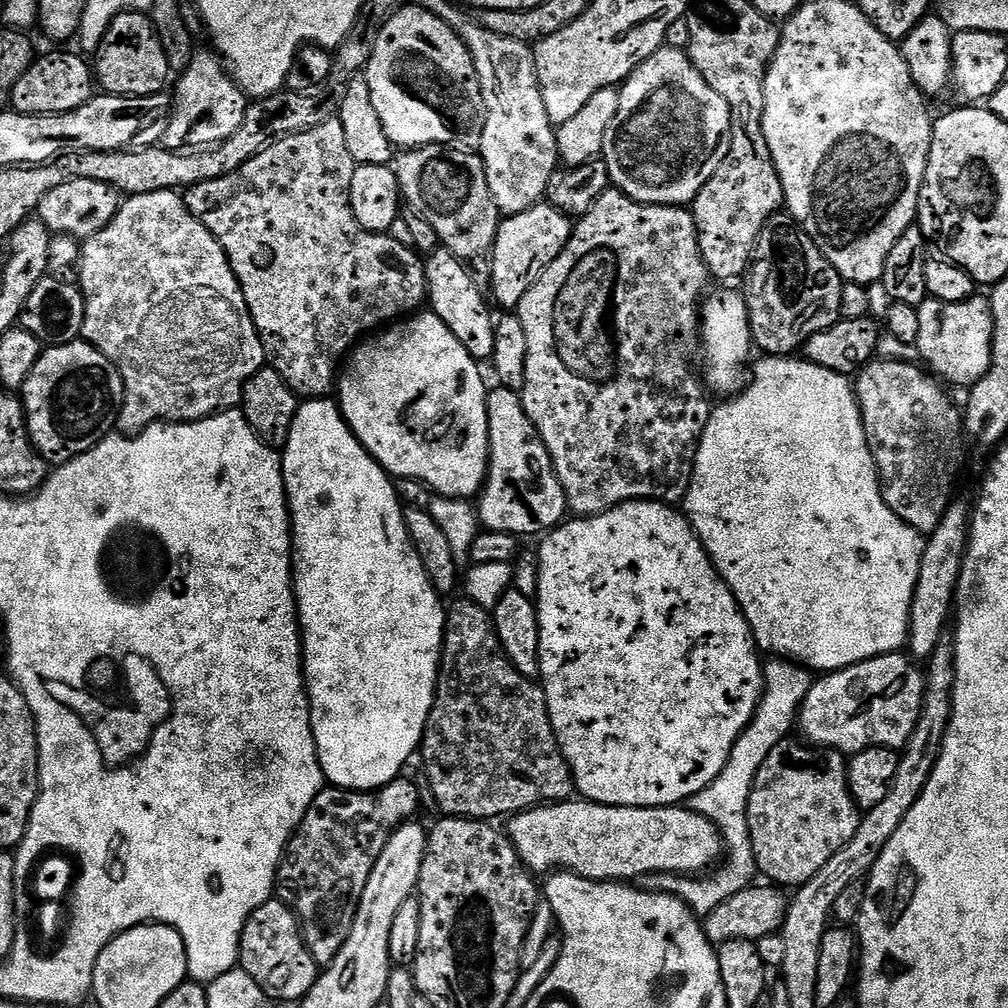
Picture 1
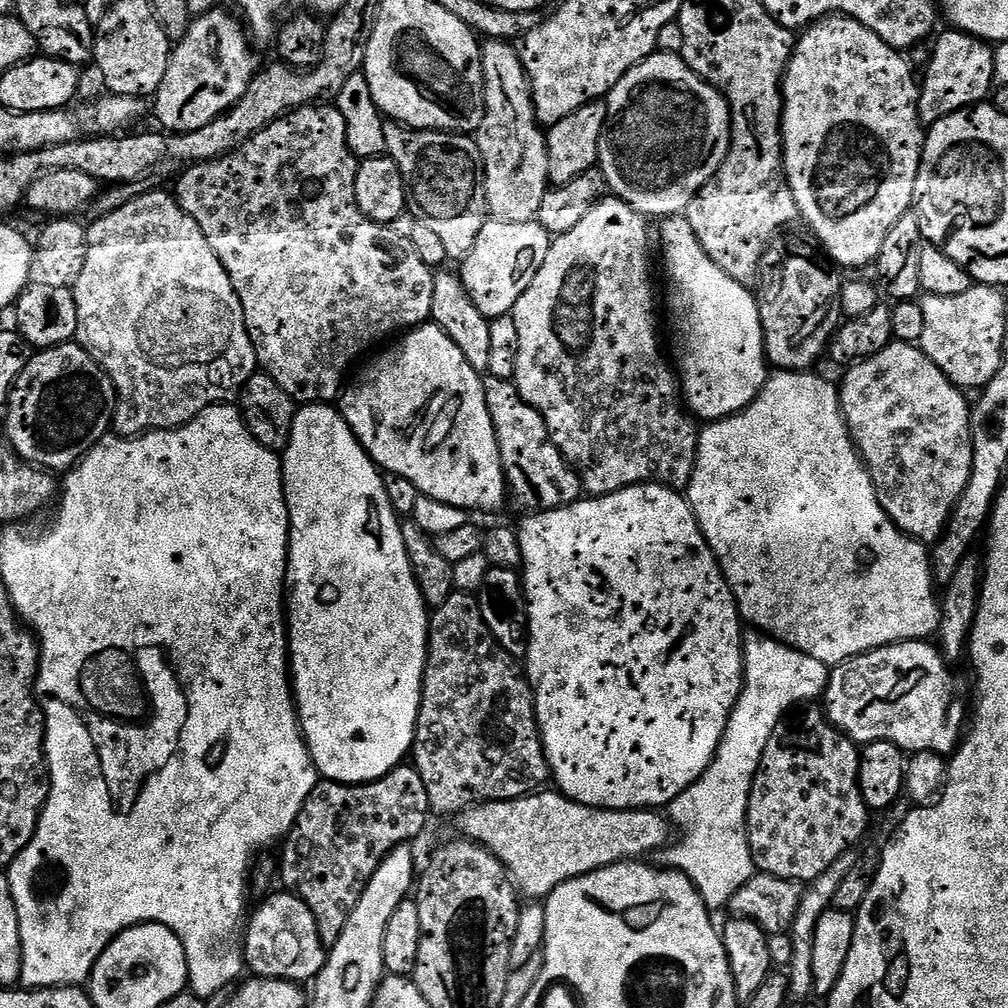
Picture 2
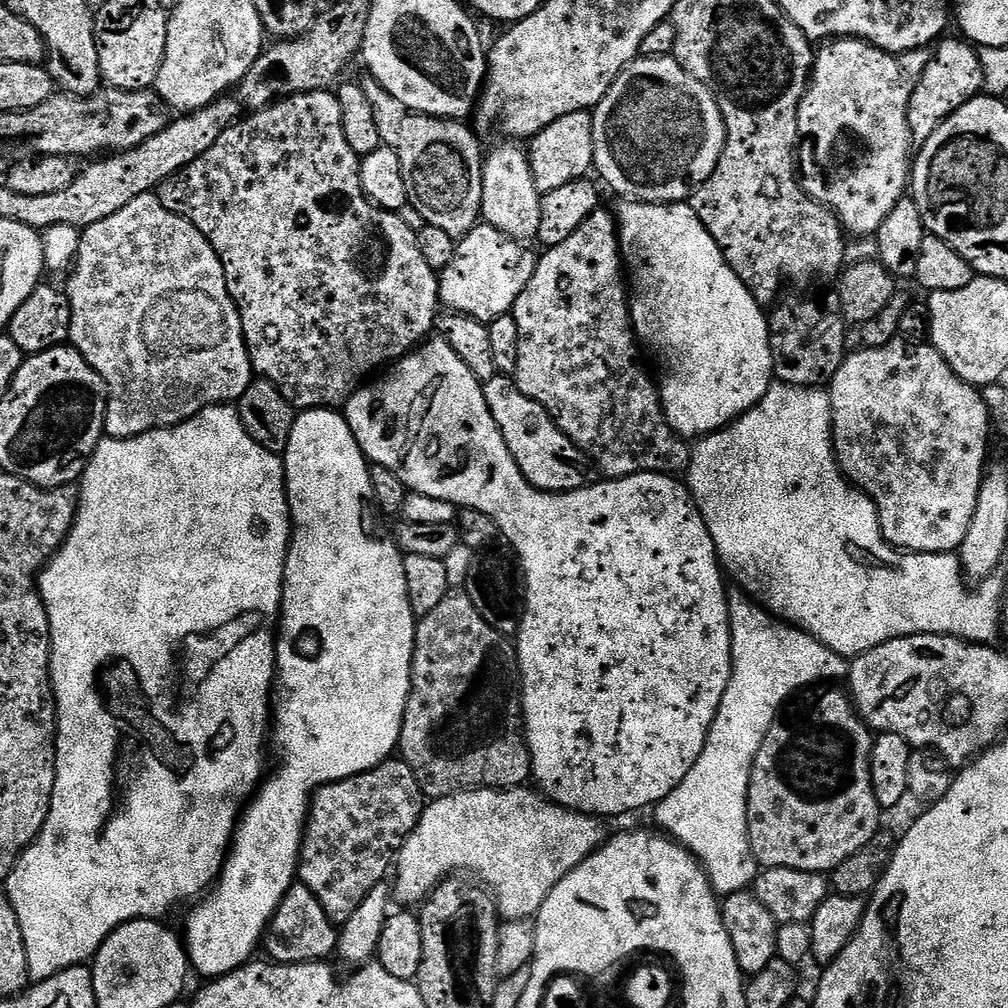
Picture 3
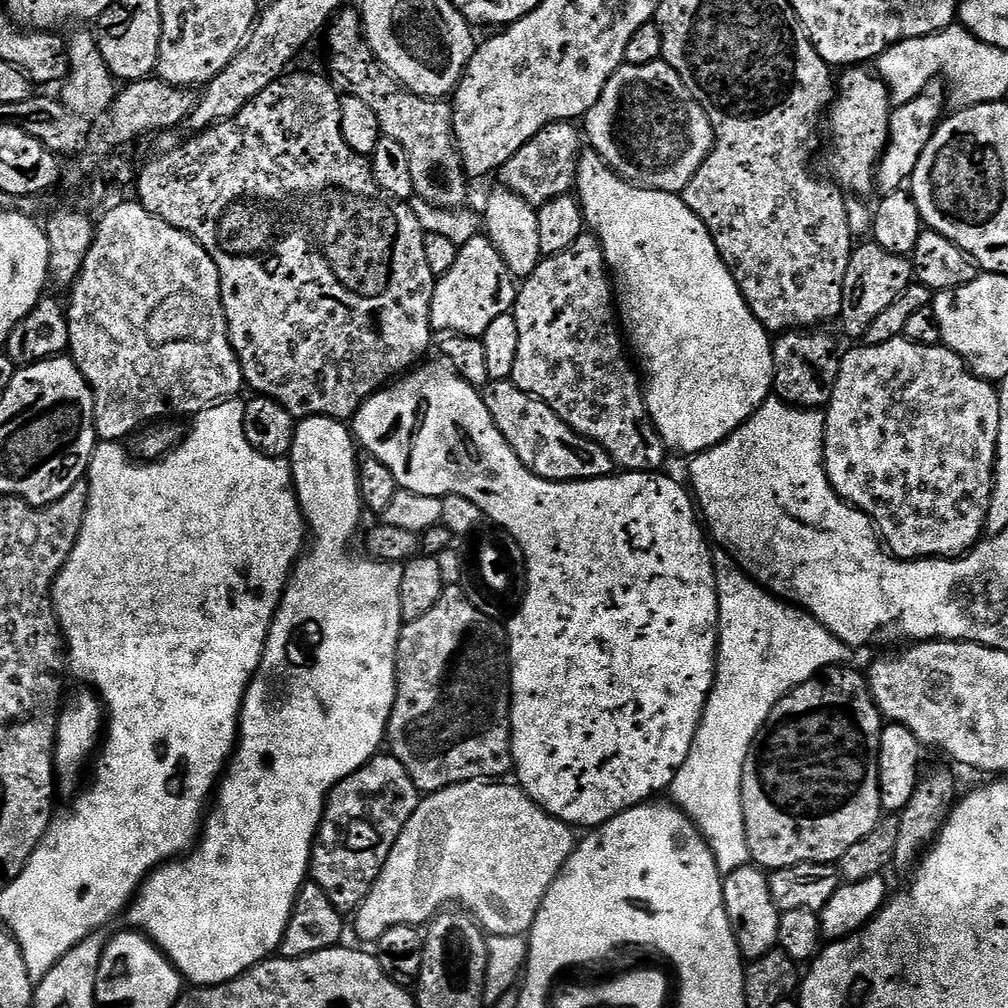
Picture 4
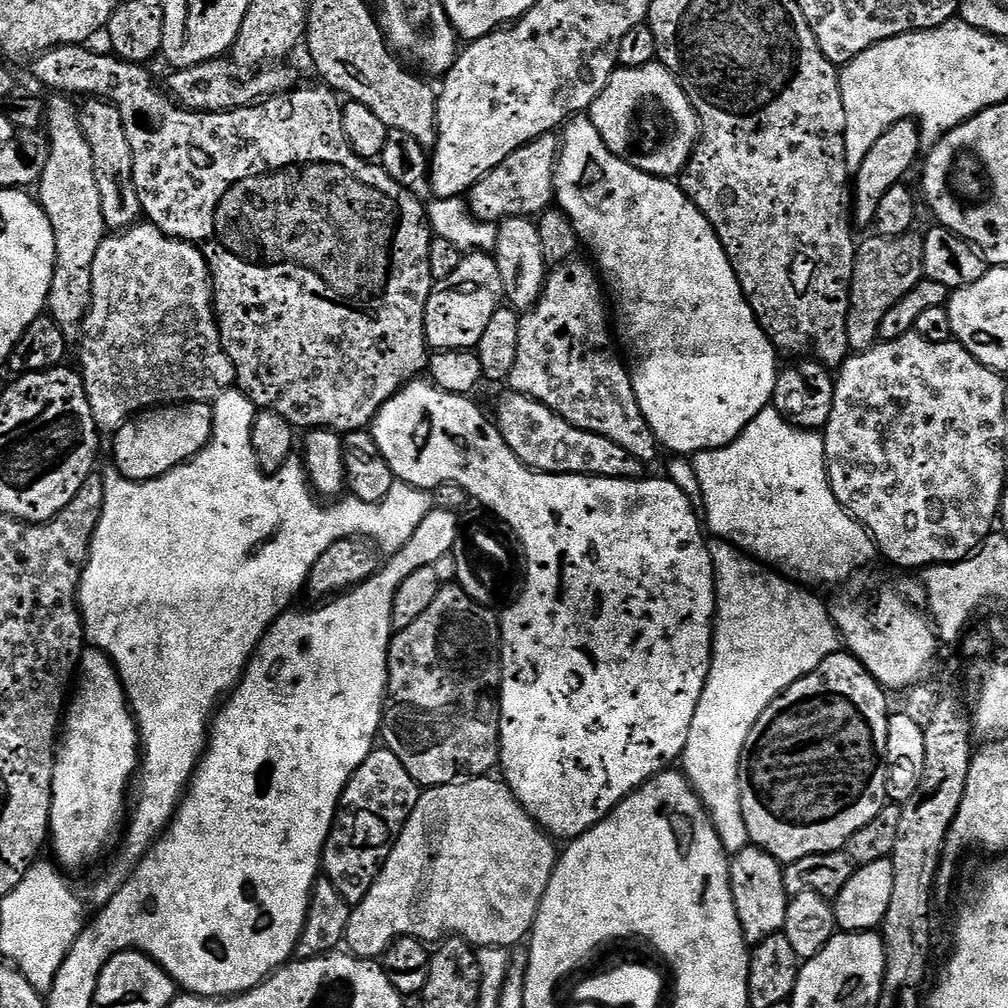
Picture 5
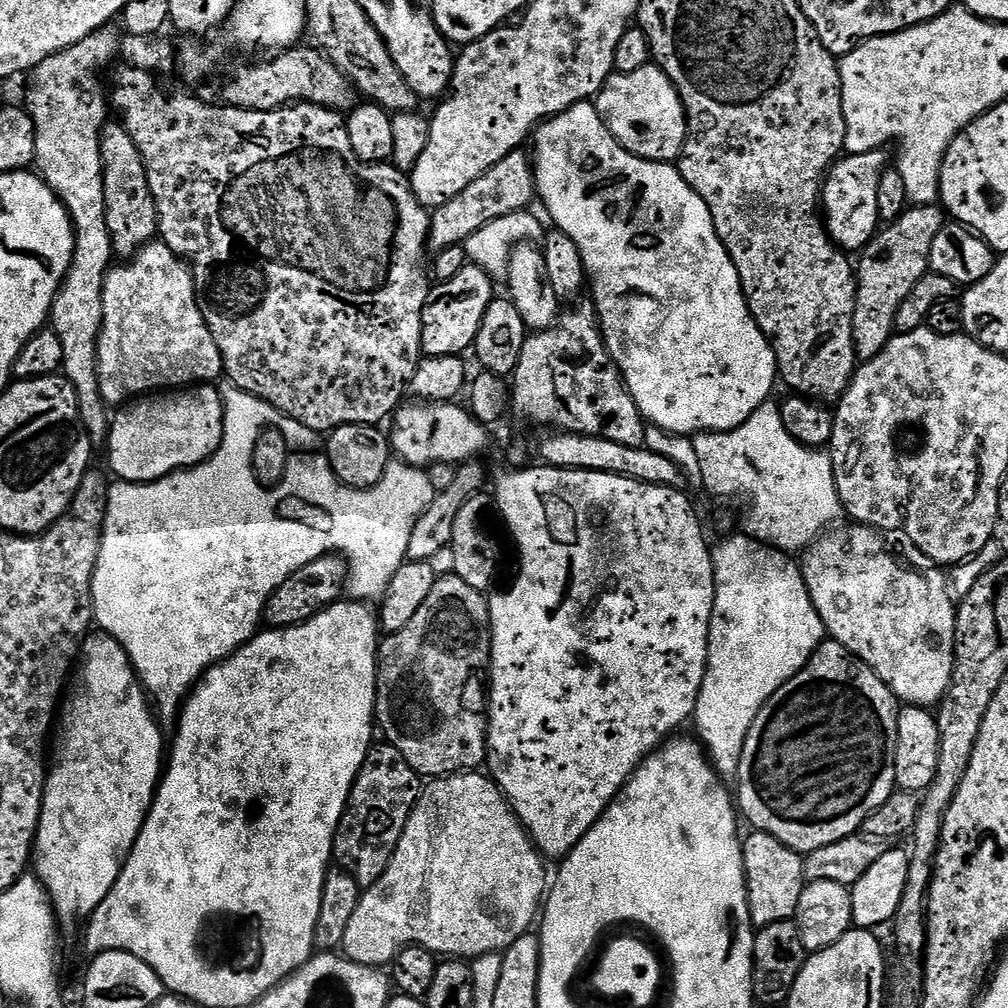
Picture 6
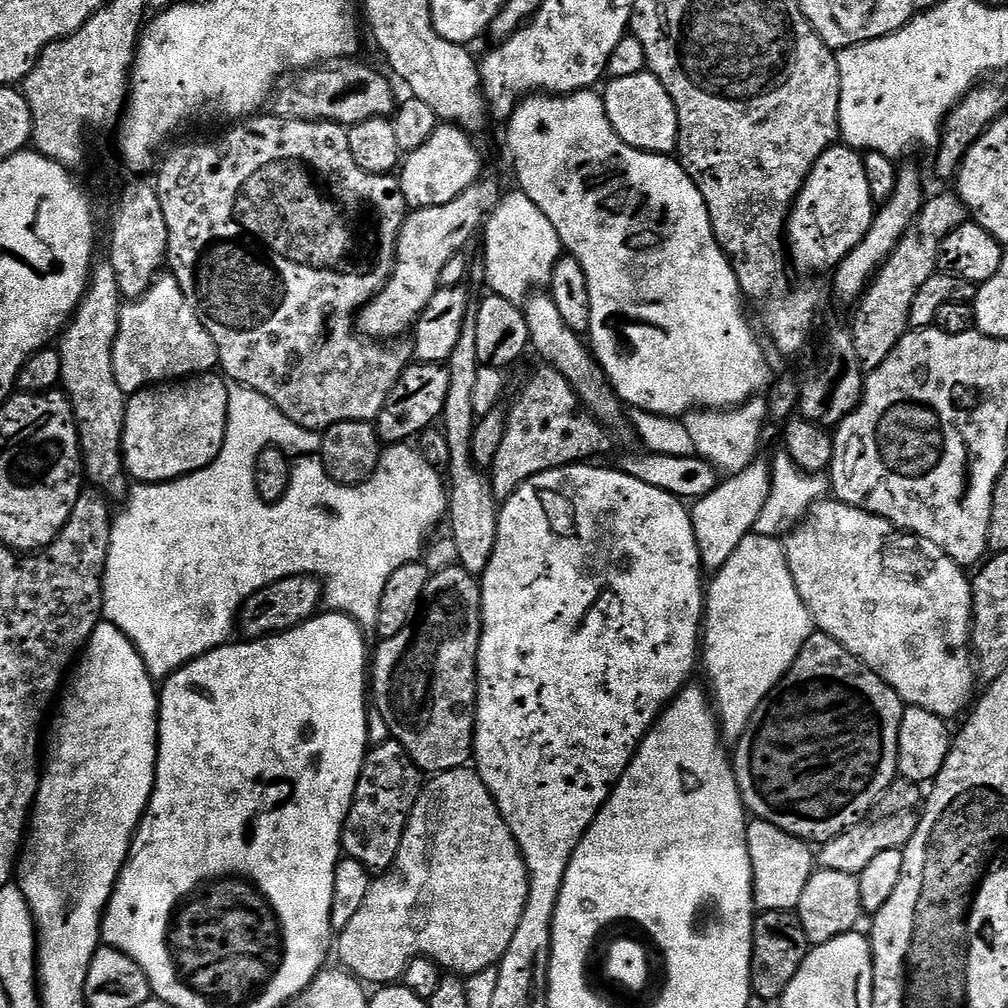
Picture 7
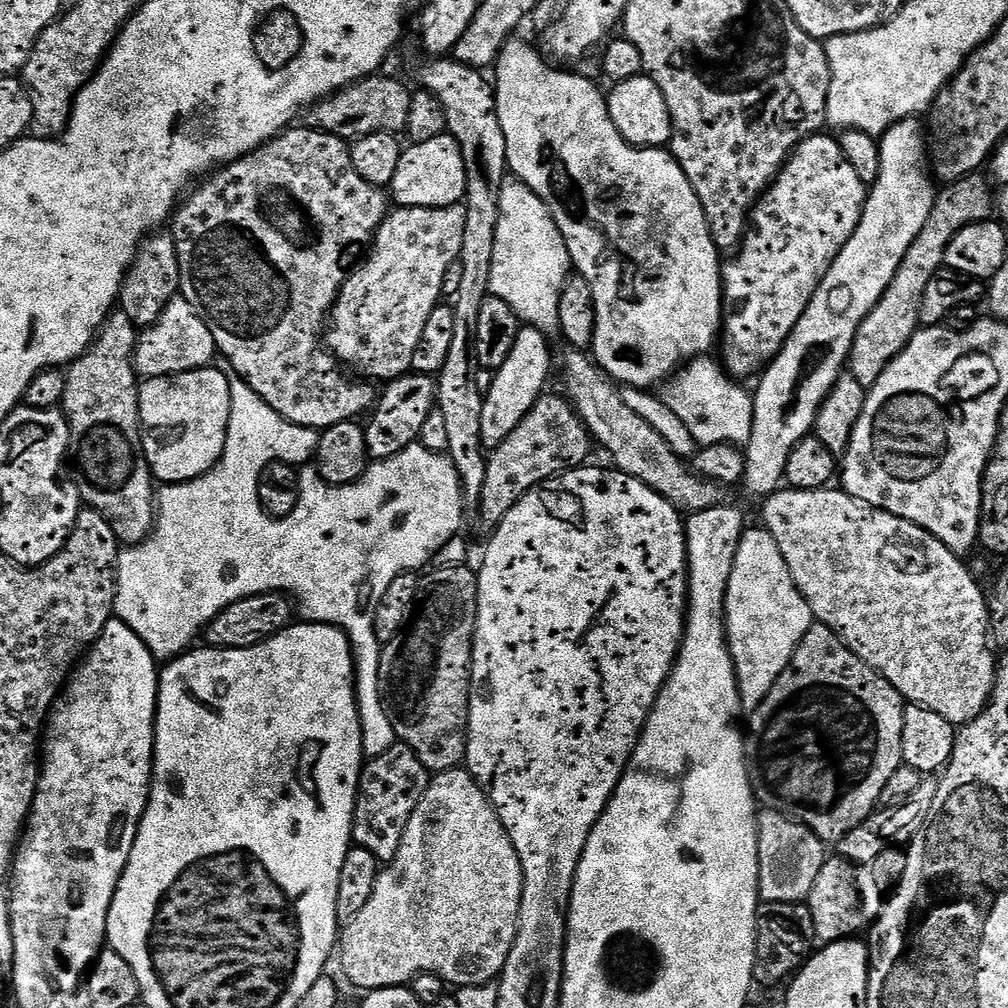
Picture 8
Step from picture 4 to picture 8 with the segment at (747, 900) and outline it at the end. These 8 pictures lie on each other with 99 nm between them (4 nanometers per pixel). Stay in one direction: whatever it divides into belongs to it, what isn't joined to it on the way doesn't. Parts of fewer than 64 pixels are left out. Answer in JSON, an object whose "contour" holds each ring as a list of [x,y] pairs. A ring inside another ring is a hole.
{"contour":[[[764,808],[757,815],[758,830],[758,866],[760,877],[760,898],[763,903],[786,902],[799,904],[807,901],[810,890],[814,890],[814,882],[818,878],[818,870],[822,870],[826,859],[825,841],[819,840],[802,822],[793,820],[776,808]]]}

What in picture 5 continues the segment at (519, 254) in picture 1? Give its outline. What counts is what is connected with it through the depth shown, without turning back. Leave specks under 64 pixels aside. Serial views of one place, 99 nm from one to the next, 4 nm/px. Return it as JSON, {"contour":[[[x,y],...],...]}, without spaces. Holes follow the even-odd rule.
{"contour":[[[479,250],[469,251],[450,278],[433,283],[424,315],[424,333],[429,349],[475,349],[490,318],[494,318],[504,303],[502,274],[498,274],[495,255]]]}

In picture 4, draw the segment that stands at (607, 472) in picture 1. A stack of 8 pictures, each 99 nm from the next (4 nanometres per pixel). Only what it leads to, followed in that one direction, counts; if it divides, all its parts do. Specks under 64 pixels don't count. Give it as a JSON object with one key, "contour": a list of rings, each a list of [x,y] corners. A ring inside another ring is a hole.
{"contour":[[[582,235],[578,238],[578,242],[574,242],[574,246],[570,246],[566,250],[562,250],[553,256],[543,257],[539,266],[534,270],[534,274],[527,276],[523,283],[519,285],[516,294],[514,315],[518,322],[518,358],[514,361],[514,370],[512,371],[510,379],[512,383],[518,386],[518,390],[529,392],[531,396],[537,396],[539,400],[549,404],[554,410],[554,414],[558,414],[558,418],[562,418],[562,422],[566,422],[571,426],[579,436],[588,436],[594,442],[598,442],[598,446],[602,446],[608,451],[613,461],[615,461],[621,469],[629,472],[660,472],[661,469],[663,469],[666,445],[662,434],[658,434],[658,430],[654,426],[654,422],[648,413],[648,407],[644,401],[641,377],[638,375],[633,361],[631,359],[628,361],[627,358],[624,357],[624,348],[626,352],[626,340],[622,335],[621,329],[618,327],[618,309],[614,303],[614,284],[610,279],[608,264],[604,260],[604,249],[601,248],[600,242],[596,239],[595,235]]]}

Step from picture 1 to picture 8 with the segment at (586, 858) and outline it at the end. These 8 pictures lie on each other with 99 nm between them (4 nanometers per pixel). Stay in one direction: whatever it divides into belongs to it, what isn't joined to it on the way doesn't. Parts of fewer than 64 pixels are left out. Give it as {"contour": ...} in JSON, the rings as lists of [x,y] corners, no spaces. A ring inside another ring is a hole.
{"contour":[[[463,767],[452,768],[448,772],[438,772],[431,777],[428,789],[418,802],[410,822],[406,826],[406,834],[402,834],[402,846],[398,846],[398,854],[381,871],[378,882],[374,886],[374,894],[370,894],[370,902],[358,913],[354,922],[343,925],[338,936],[338,960],[344,976],[356,988],[373,990],[378,988],[401,987],[411,985],[412,979],[421,972],[433,972],[444,979],[445,985],[461,988],[462,986],[478,986],[493,983],[503,972],[506,958],[510,958],[510,950],[516,941],[516,931],[520,921],[522,906],[522,862],[518,858],[518,850],[514,850],[514,842],[510,842],[510,834],[502,826],[498,814],[492,809],[488,795],[480,789],[480,784]]]}

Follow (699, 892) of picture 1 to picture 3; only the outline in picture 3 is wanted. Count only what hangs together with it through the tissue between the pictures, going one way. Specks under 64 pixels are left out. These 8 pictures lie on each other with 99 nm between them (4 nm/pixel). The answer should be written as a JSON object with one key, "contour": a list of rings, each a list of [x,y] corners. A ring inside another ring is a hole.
{"contour":[[[729,591],[728,613],[732,673],[726,694],[722,694],[718,714],[698,762],[654,806],[655,827],[695,856],[720,898],[745,891],[758,875],[748,841],[748,787],[752,763],[770,726],[801,690],[821,682],[843,681],[850,667],[845,657],[827,648],[809,632],[776,619],[745,592]]]}

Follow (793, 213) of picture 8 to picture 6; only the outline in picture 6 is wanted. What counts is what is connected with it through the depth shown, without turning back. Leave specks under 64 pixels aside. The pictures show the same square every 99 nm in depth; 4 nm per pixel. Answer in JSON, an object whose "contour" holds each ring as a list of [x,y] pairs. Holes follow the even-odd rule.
{"contour":[[[881,150],[857,156],[845,155],[832,165],[825,179],[822,208],[826,213],[826,231],[836,247],[845,253],[859,253],[881,227],[878,218],[878,182],[881,172],[889,167],[888,154]]]}

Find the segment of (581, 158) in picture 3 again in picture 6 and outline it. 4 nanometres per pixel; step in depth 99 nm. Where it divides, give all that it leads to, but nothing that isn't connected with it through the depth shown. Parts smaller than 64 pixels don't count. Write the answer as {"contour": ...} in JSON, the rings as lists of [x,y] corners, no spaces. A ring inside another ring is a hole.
{"contour":[[[524,150],[511,152],[502,162],[498,162],[478,182],[470,182],[462,194],[450,198],[442,207],[435,209],[430,216],[430,231],[428,234],[428,248],[439,250],[449,248],[455,244],[463,244],[482,226],[486,226],[494,218],[502,218],[506,214],[523,212],[529,207],[531,200],[535,201],[536,173],[534,160]]]}

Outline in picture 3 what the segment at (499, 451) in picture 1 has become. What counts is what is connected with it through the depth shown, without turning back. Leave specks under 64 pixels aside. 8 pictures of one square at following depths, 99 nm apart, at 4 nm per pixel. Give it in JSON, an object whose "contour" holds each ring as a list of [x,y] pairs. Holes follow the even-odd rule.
{"contour":[[[497,374],[483,381],[486,406],[514,458],[518,470],[534,486],[543,492],[573,492],[587,488],[597,479],[598,469],[592,459],[552,420],[552,416],[538,402],[526,398],[518,390],[515,379],[508,374]]]}

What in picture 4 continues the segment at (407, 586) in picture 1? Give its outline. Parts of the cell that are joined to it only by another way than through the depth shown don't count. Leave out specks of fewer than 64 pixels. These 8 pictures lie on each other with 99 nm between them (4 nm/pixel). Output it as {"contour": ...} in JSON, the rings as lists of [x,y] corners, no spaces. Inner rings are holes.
{"contour":[[[310,416],[301,419],[296,425],[296,433],[294,434],[294,442],[292,443],[292,451],[290,453],[290,463],[292,466],[292,486],[296,490],[296,497],[300,503],[300,513],[304,516],[304,523],[311,532],[310,543],[307,545],[306,554],[301,555],[300,559],[296,561],[292,569],[292,575],[288,577],[288,585],[284,587],[284,597],[280,599],[280,605],[276,611],[276,616],[273,618],[272,625],[268,631],[268,641],[266,642],[264,653],[262,654],[260,670],[256,673],[255,678],[250,682],[250,686],[244,695],[244,705],[240,708],[238,743],[236,745],[236,751],[230,761],[230,767],[225,771],[218,785],[218,799],[215,801],[215,804],[217,803],[216,809],[214,809],[214,804],[210,815],[205,819],[202,825],[202,831],[198,837],[198,843],[193,847],[192,851],[187,853],[183,858],[177,858],[167,864],[160,865],[156,871],[148,875],[147,880],[141,884],[140,891],[132,897],[132,903],[129,904],[126,909],[126,917],[128,916],[127,927],[137,932],[144,933],[144,935],[147,936],[148,939],[151,940],[169,960],[172,961],[172,965],[179,970],[181,977],[192,986],[225,984],[231,980],[236,980],[240,976],[243,976],[245,972],[249,972],[254,965],[261,964],[264,960],[269,959],[269,957],[279,949],[282,938],[286,934],[286,926],[290,922],[290,914],[292,913],[292,907],[296,901],[296,896],[300,892],[302,885],[306,883],[310,876],[312,845],[316,842],[316,832],[320,829],[320,820],[324,816],[324,806],[328,803],[328,793],[331,792],[332,787],[338,782],[342,782],[350,774],[357,772],[364,763],[371,760],[373,756],[377,755],[377,753],[381,751],[382,745],[386,740],[388,719],[392,713],[394,698],[396,697],[396,651],[398,650],[398,642],[400,641],[400,629],[405,623],[404,615],[402,614],[402,574],[404,573],[404,569],[399,564],[388,564],[384,560],[373,560],[364,554],[356,556],[355,550],[352,549],[352,539],[355,538],[356,531],[360,528],[360,512],[362,513],[362,505],[360,502],[360,483],[358,482],[358,444],[350,431],[349,425],[339,420],[331,420],[325,416]]]}

